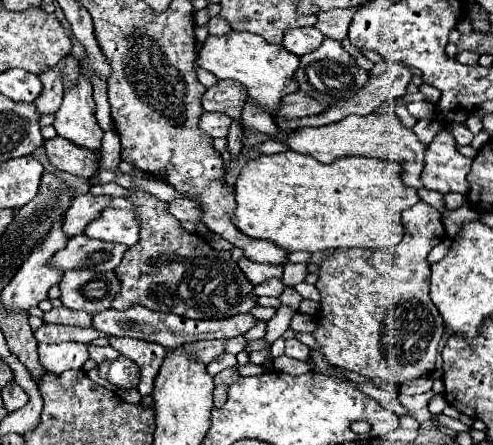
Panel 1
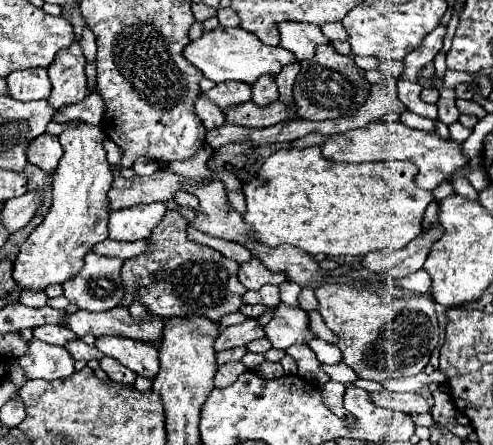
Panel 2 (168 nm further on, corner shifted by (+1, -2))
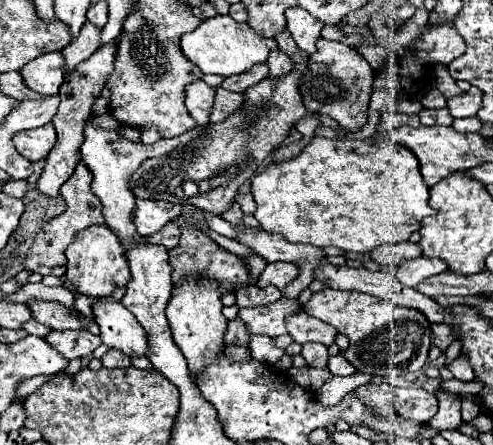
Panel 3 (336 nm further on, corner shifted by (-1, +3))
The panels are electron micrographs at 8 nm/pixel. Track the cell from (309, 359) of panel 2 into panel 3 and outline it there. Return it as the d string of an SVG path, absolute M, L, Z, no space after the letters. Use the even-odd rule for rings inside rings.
M305 343L301 355L307 359L309 367L327 367L327 347L321 343Z

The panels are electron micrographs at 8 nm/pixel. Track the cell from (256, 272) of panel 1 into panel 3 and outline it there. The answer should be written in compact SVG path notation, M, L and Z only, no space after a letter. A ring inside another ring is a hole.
M267 263L267 267L261 273L257 285L259 287L275 285L277 289L283 291L297 275L299 275L299 267L293 265L293 263Z

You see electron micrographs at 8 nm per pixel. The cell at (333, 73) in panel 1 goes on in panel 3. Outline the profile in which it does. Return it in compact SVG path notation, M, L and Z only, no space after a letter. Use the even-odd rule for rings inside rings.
M317 41L317 51L309 57L309 71L301 79L301 95L309 113L325 113L351 133L367 123L367 109L373 85L371 65L341 41Z

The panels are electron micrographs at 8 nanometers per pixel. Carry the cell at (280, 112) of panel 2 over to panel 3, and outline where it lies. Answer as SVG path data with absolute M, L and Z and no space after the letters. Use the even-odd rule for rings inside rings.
M219 87L215 91L215 105L213 105L213 111L211 111L211 121L209 123L217 123L217 121L223 121L229 113L233 113L239 105L243 103L243 97L241 93L233 93L233 91L227 91L223 87Z

